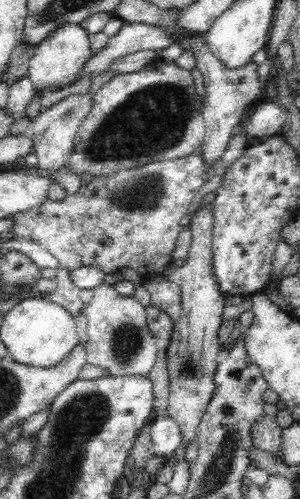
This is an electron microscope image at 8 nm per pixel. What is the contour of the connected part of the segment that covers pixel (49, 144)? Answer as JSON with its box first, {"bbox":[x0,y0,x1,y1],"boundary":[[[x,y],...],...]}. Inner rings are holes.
{"bbox":[30,92,93,170],"boundary":[[[85,92],[71,94],[56,101],[52,106],[43,108],[38,116],[32,119],[30,136],[37,156],[37,168],[42,170],[58,170],[67,164],[73,151],[74,139],[82,120],[90,114],[93,95]]]}

